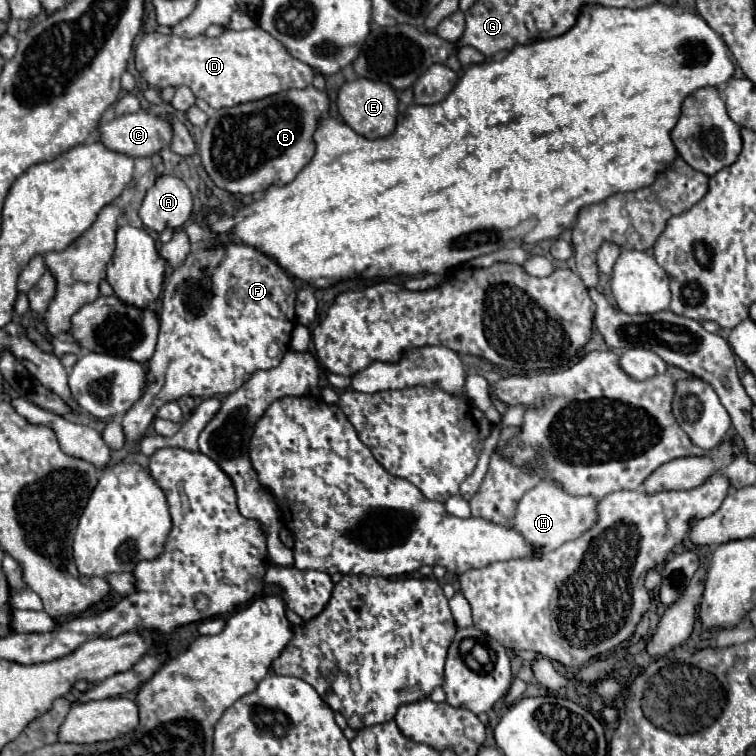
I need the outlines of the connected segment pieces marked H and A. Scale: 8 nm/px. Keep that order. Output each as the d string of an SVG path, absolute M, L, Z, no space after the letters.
M543 479L519 501L519 509L515 513L511 527L517 529L527 541L531 541L539 551L547 553L561 547L567 541L577 539L579 535L583 535L583 531L589 531L597 519L597 503L599 499L591 495L585 497L569 495L553 479Z
M161 175L147 191L139 217L147 229L161 233L163 229L181 229L193 211L193 197L179 177Z

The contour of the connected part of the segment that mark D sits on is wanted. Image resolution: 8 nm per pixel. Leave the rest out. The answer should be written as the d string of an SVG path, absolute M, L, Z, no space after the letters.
M261 27L245 31L225 29L219 37L197 35L193 39L147 33L135 47L135 67L151 87L187 85L195 97L205 99L213 109L235 107L289 89L303 89L315 75L311 69L309 79L309 65L291 57L287 49Z

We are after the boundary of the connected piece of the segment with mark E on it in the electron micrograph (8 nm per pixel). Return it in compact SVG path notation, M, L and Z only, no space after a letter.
M355 79L347 81L339 89L337 107L343 117L343 121L355 129L359 135L365 135L367 139L385 137L395 131L397 121L397 93L393 87L387 87L387 83L371 83L371 79Z

